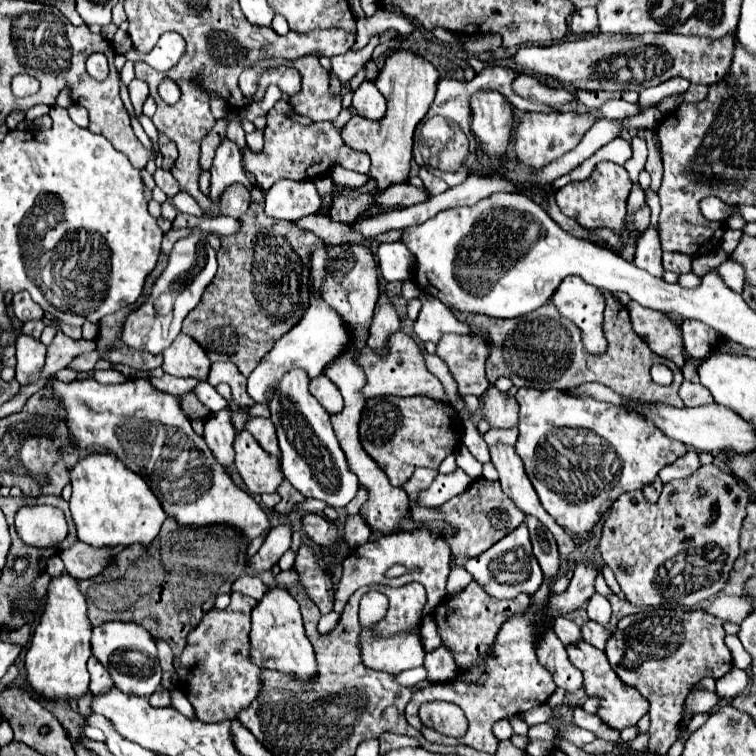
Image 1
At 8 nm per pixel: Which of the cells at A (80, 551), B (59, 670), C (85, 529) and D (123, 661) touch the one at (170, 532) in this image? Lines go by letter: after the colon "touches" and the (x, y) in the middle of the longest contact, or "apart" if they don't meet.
A: touches (99, 573)
B: touches (86, 603)
C: touches (152, 540)
D: touches (128, 621)

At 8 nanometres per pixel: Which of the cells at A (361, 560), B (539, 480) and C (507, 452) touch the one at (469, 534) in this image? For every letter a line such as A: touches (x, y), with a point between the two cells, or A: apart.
A: touches (450, 548)
B: apart
C: touches (511, 498)

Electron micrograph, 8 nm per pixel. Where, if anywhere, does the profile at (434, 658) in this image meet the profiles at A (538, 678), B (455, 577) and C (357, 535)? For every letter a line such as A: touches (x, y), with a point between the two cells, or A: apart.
A: touches (449, 679)
B: apart
C: apart

